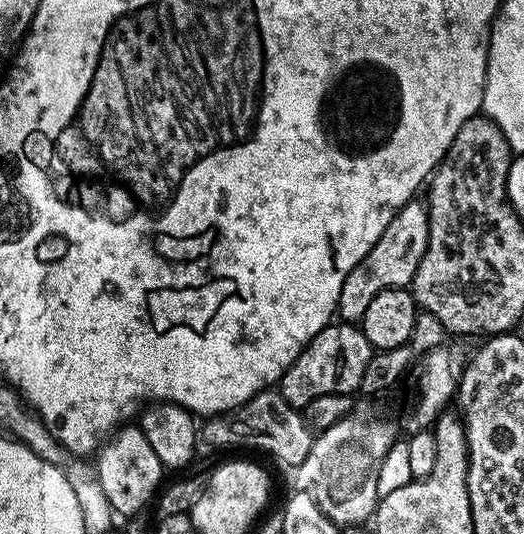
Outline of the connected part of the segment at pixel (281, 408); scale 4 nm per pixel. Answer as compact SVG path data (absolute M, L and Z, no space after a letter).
M282 391L258 392L252 400L232 412L220 412L219 415L210 417L204 423L207 424L204 428L202 425L201 436L219 448L225 447L226 444L244 444L247 448L260 448L283 464L297 466L305 462L313 439L313 431L311 432L303 415L300 409L289 403Z

